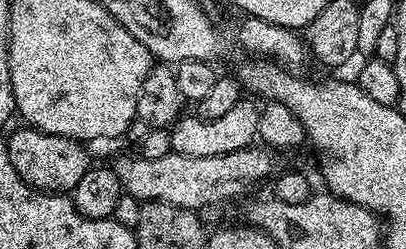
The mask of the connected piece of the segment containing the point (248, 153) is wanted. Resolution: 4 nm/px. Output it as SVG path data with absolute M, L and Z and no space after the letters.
M253 143L242 151L230 151L226 155L195 157L170 152L162 155L162 159L146 159L139 155L120 157L114 162L114 168L123 192L137 197L141 203L165 201L183 209L204 211L207 205L242 196L259 181L267 182L277 172L276 157L273 150Z

